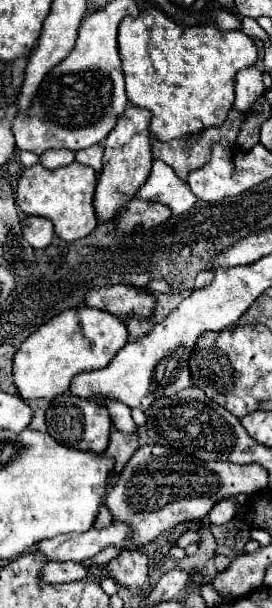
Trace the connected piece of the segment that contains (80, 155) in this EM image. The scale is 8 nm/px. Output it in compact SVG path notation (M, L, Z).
M96 144L96 146L90 146L90 148L78 150L78 152L76 152L76 162L86 164L86 166L92 166L92 168L100 174L100 172L102 172L103 154L104 148L100 146L100 144Z

